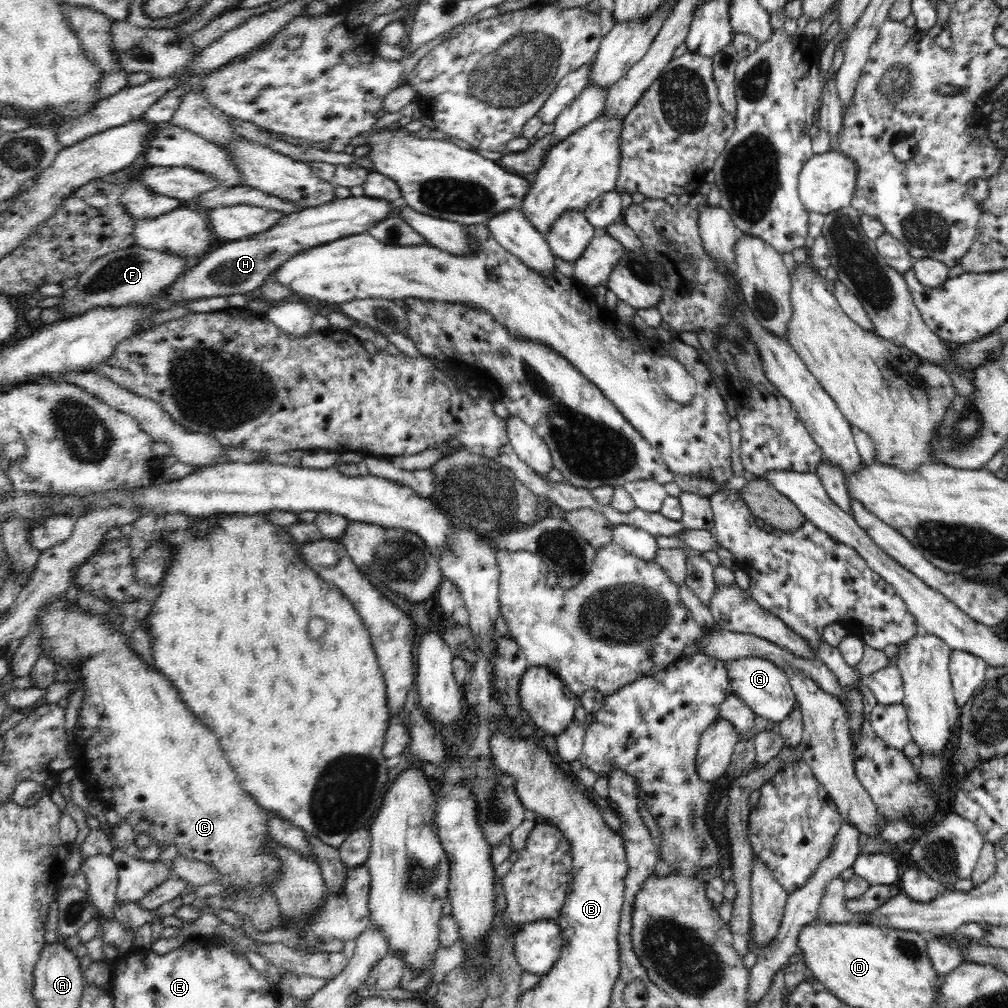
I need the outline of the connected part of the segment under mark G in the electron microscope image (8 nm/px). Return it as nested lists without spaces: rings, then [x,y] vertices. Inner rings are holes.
[[[746,655],[742,658],[725,661],[725,667],[730,692],[750,706],[756,716],[764,716],[764,718],[780,723],[789,715],[795,701],[792,685],[788,681],[786,673],[770,659],[758,657],[758,655]]]

